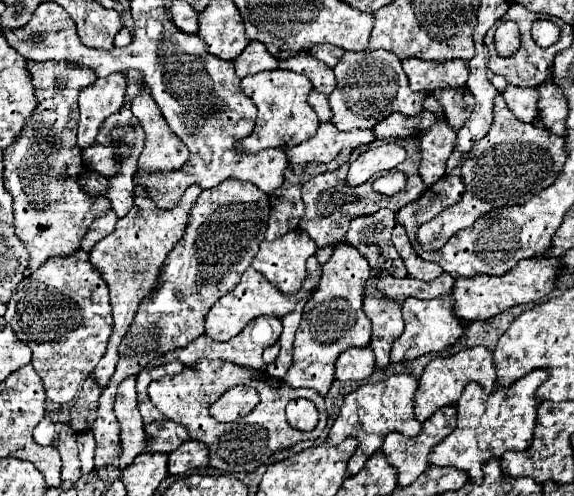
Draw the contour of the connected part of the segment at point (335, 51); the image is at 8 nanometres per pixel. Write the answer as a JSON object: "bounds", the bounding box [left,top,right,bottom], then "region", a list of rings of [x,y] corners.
{"bounds":[310,44,344,68],"region":[[[318,44],[318,46],[312,46],[310,48],[310,54],[318,60],[322,60],[326,66],[334,68],[340,60],[340,56],[344,54],[344,50],[340,50],[338,46],[332,46],[332,44]]]}

